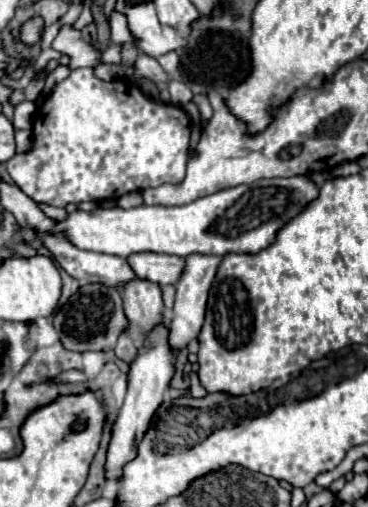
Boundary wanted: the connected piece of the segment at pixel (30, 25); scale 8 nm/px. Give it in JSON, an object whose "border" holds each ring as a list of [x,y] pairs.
{"border":[[[37,17],[37,19],[31,19],[23,25],[21,33],[19,33],[19,39],[25,41],[25,43],[37,43],[39,41],[39,35],[43,31],[43,19]]]}

